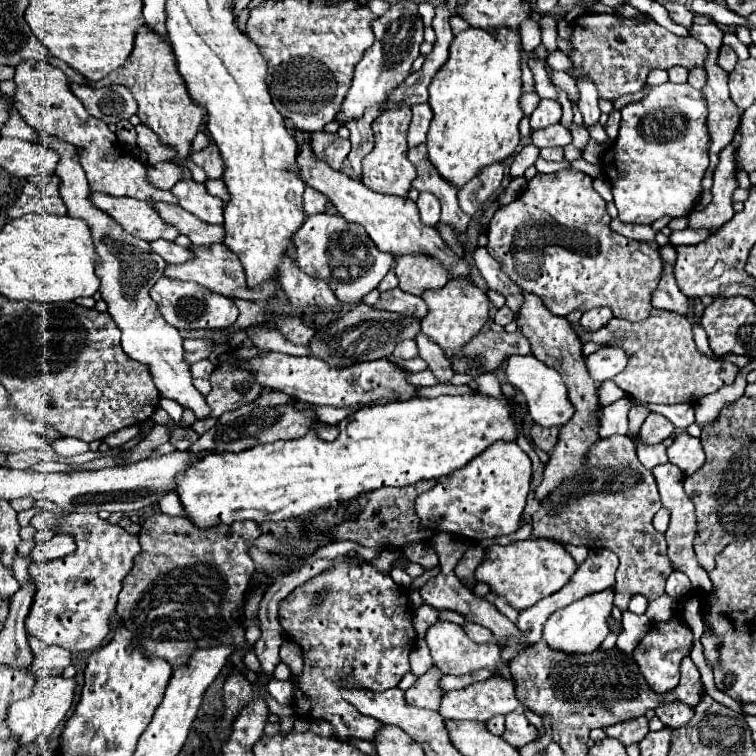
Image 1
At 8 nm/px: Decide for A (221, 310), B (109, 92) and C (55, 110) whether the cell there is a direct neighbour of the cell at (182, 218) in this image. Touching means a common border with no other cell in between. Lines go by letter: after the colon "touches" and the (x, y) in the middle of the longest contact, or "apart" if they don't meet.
A: apart
B: apart
C: touches (163, 201)

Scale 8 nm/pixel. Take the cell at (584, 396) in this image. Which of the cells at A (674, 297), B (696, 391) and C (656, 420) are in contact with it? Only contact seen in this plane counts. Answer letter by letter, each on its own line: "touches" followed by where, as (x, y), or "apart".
A: apart
B: touches (575, 333)
C: apart

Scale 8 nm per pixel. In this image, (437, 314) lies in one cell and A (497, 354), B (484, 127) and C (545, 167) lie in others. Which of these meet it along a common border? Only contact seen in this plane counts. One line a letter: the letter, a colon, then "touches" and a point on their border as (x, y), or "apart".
A: touches (465, 346)
B: apart
C: apart

